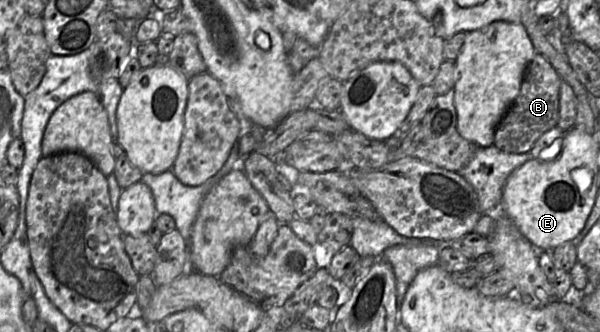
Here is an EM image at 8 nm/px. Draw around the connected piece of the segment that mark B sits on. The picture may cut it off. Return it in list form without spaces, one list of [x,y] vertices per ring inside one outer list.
[[[536,51],[526,69],[519,94],[495,130],[493,145],[506,153],[525,153],[543,133],[556,127],[559,118],[560,84],[561,78],[556,70]]]

